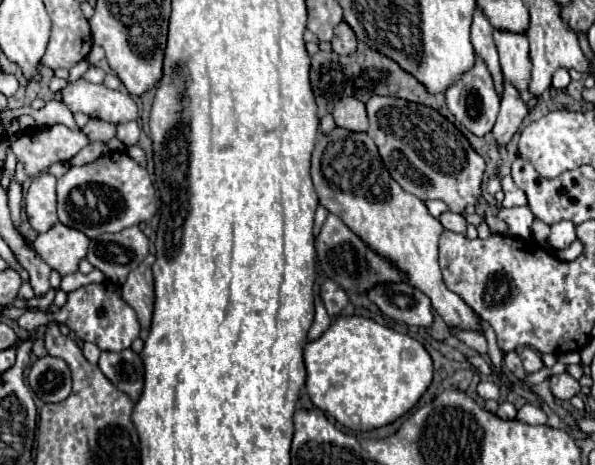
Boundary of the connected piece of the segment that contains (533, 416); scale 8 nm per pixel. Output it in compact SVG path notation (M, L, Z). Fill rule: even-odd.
M526 403L526 405L522 405L522 407L518 409L516 419L518 419L518 421L524 421L524 423L528 423L528 425L546 425L548 415L546 415L540 407Z

